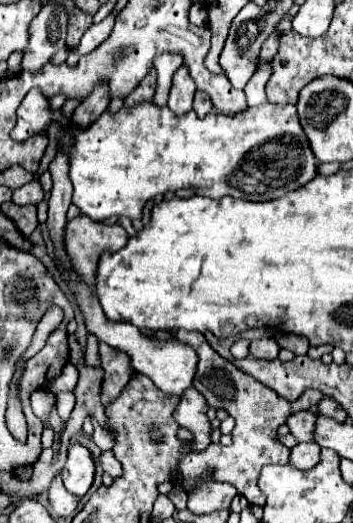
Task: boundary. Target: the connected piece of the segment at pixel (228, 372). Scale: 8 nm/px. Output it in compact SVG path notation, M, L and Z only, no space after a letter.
M177 330L175 336L181 342L187 342L191 348L195 348L195 352L199 356L193 386L205 396L205 400L211 408L227 410L229 416L233 416L237 422L231 432L231 436L233 436L231 446L211 443L205 452L189 452L187 456L183 456L183 460L179 464L181 476L183 476L183 488L191 490L191 486L195 486L195 482L201 476L213 474L215 480L225 480L225 482L231 482L233 486L237 486L239 494L245 496L249 500L249 504L265 506L265 494L257 486L261 466L263 464L287 464L289 454L291 454L291 450L277 440L277 428L281 424L285 424L285 420L293 412L299 412L303 408L305 410L315 408L321 402L323 394L319 390L305 390L295 402L287 402L285 398L279 398L275 392L271 392L261 382L255 382L255 378L243 374L229 360L215 354L215 350L211 350L211 346L207 344L203 334Z

